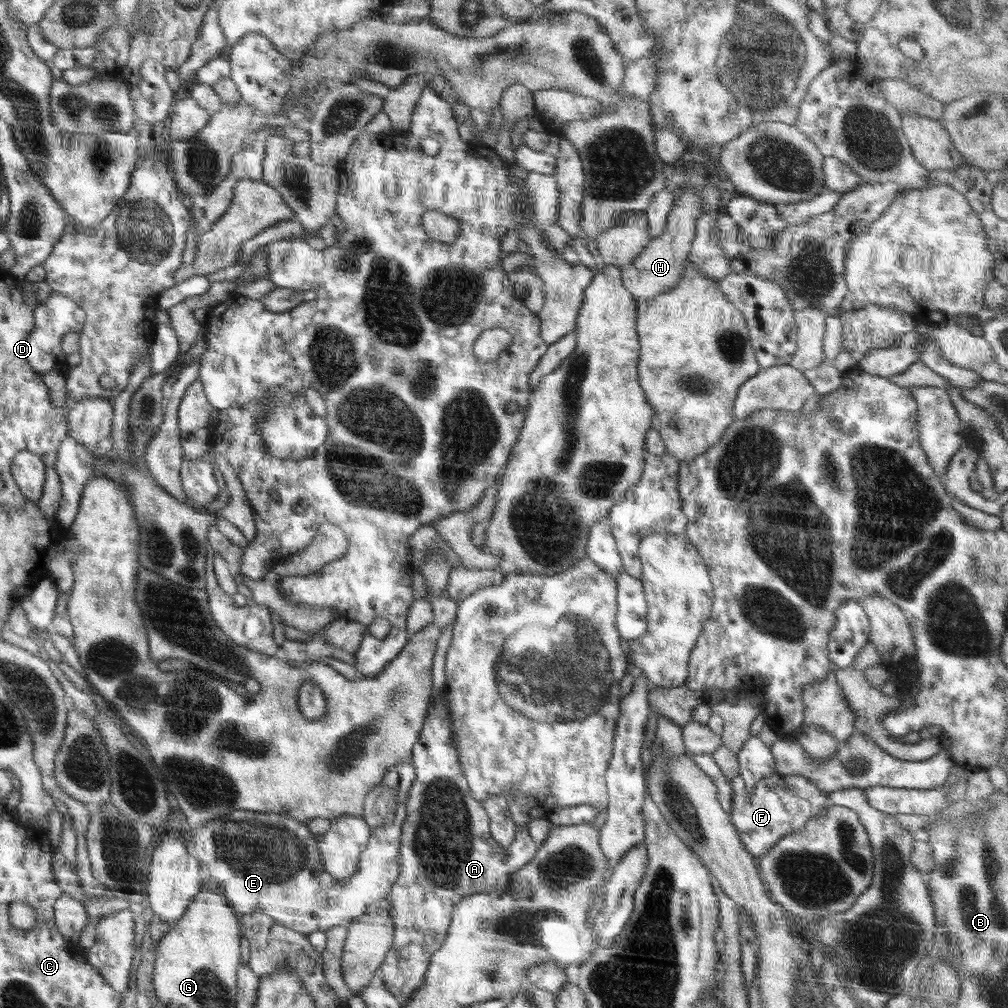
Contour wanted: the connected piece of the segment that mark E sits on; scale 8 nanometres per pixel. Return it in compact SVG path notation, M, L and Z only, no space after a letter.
M411 760L399 762L389 768L382 782L366 795L362 817L369 826L371 837L360 855L359 869L343 882L334 880L324 870L318 836L313 835L304 822L272 811L235 810L202 826L192 827L192 854L206 864L211 876L221 884L221 893L234 912L251 914L260 911L280 925L306 936L317 931L325 932L334 926L348 926L354 918L368 914L374 904L386 899L391 885L398 880L401 830L407 815L407 800L414 777Z

